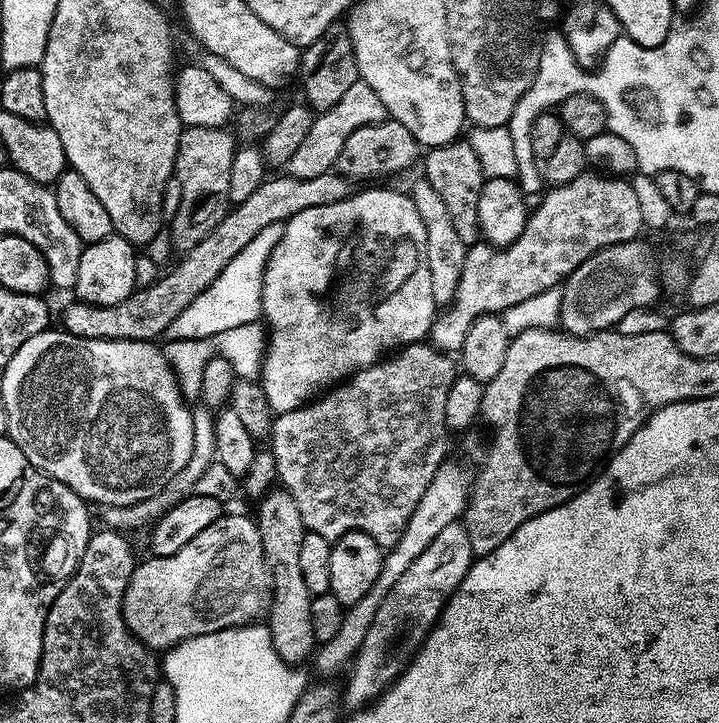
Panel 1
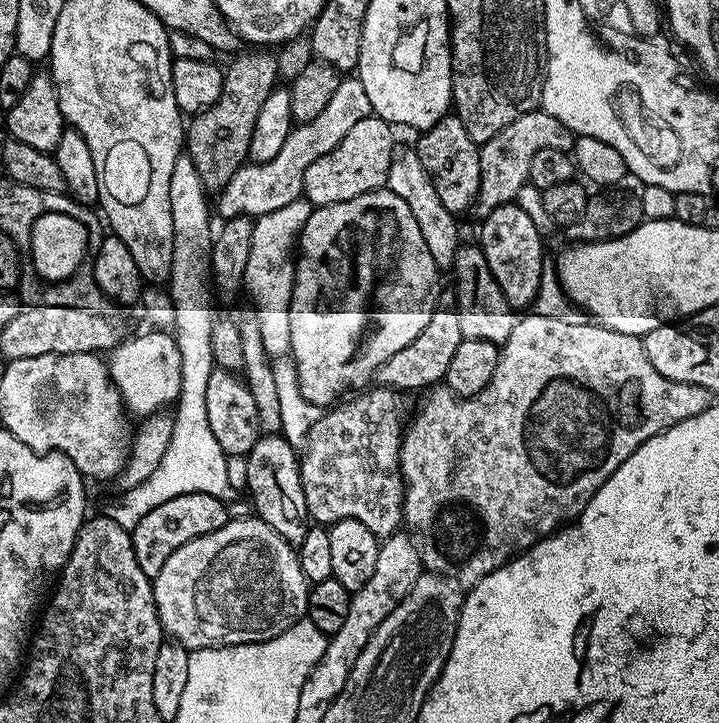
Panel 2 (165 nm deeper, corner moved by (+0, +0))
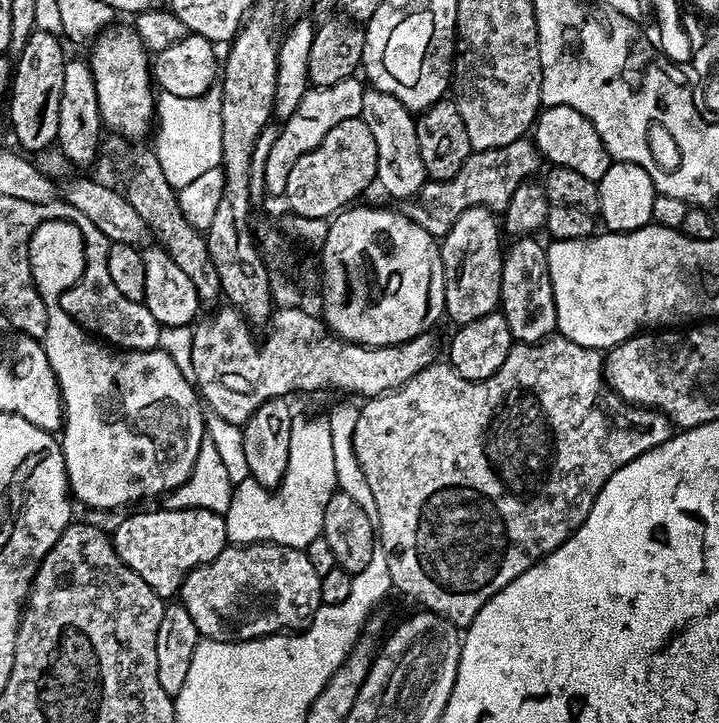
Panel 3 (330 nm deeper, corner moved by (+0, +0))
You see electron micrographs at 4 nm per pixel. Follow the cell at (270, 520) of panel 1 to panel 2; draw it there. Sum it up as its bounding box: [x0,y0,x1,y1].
[246,434,310,546]

